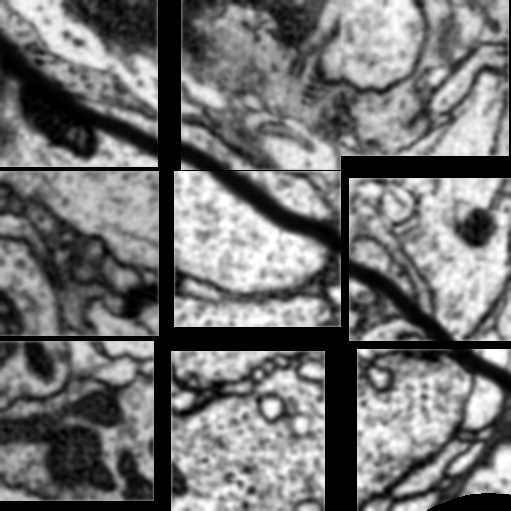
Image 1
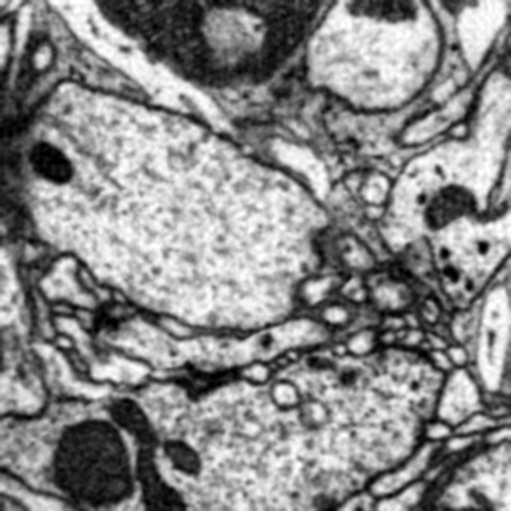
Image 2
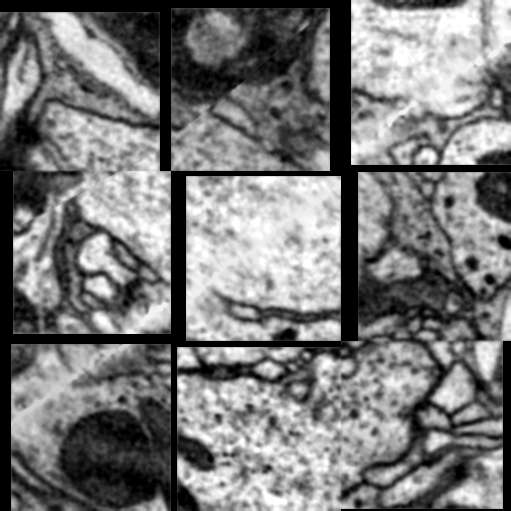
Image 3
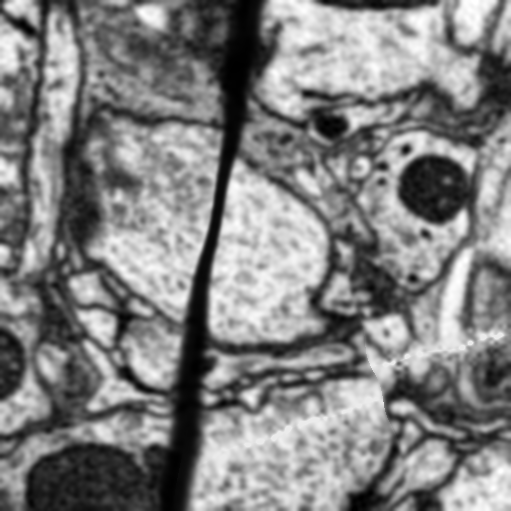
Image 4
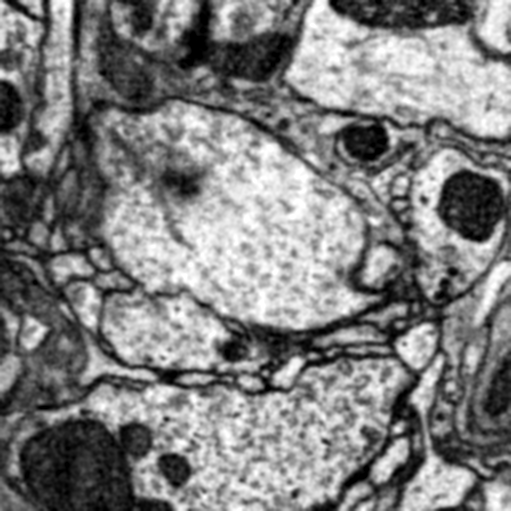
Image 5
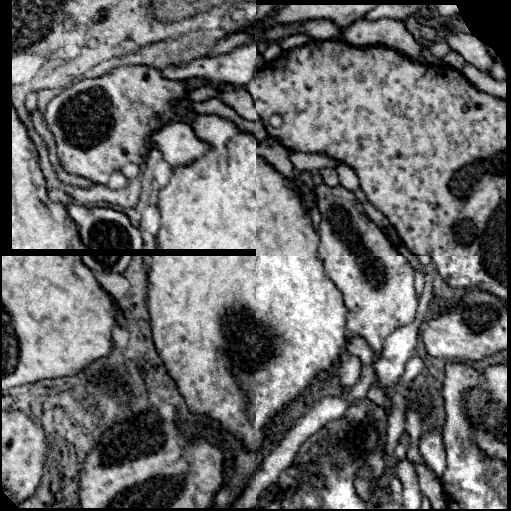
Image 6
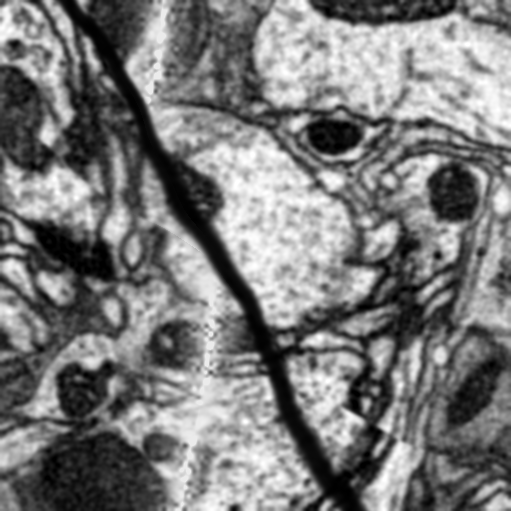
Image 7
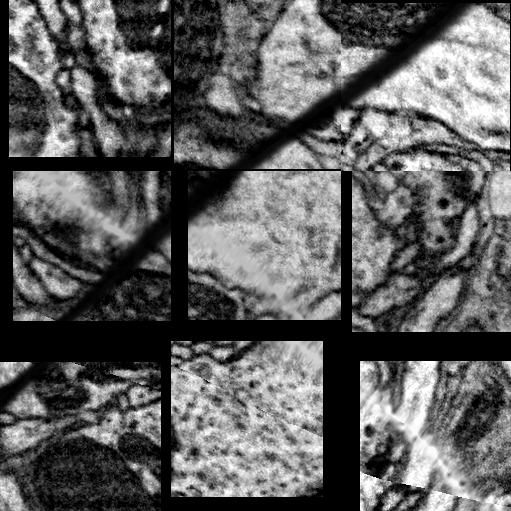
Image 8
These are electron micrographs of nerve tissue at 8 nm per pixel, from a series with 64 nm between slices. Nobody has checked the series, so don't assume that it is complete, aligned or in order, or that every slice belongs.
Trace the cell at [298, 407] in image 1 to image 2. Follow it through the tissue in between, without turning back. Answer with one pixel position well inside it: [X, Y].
[147, 463]

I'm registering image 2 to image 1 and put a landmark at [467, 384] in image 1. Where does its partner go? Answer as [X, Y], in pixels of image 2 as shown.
[441, 383]

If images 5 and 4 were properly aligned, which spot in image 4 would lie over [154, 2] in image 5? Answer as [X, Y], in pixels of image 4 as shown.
[183, 28]

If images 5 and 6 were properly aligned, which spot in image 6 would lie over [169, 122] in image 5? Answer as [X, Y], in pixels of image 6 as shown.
[213, 405]

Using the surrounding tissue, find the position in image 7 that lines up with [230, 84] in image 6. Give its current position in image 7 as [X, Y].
[377, 328]

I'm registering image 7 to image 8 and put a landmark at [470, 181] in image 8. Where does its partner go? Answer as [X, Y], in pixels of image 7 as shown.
[469, 194]

